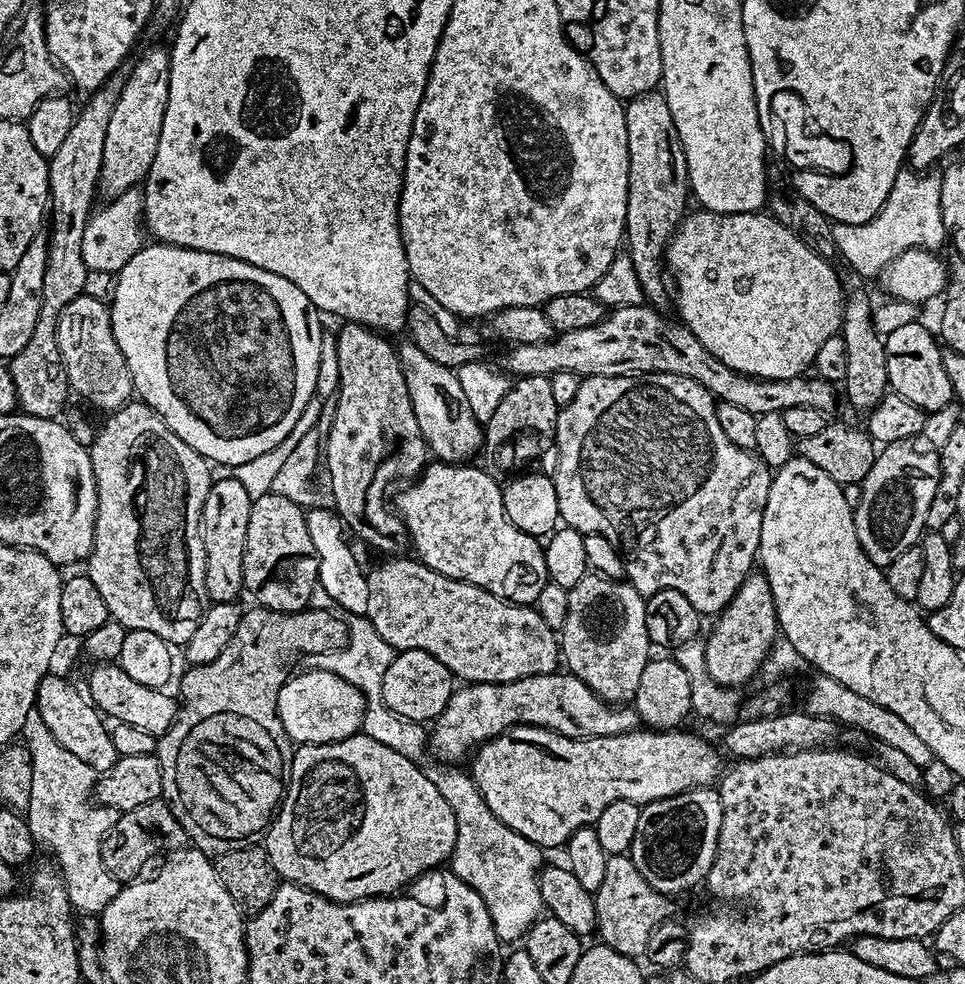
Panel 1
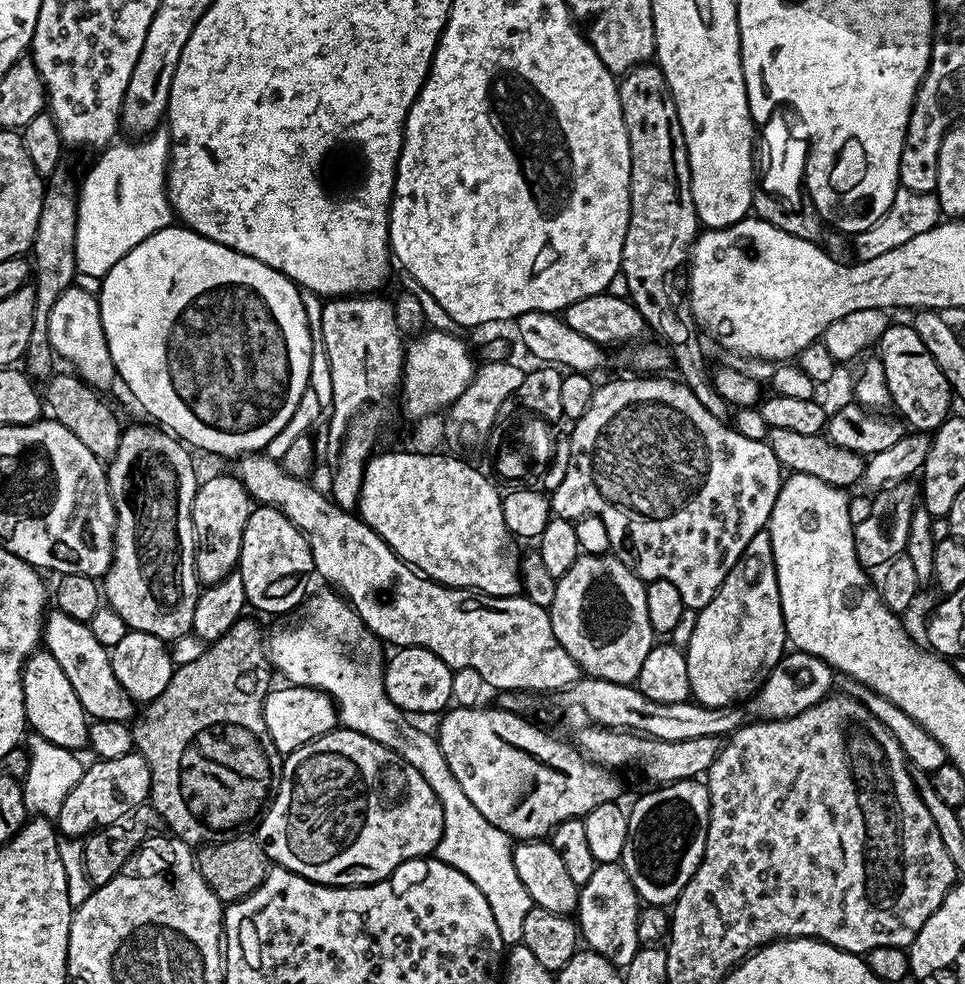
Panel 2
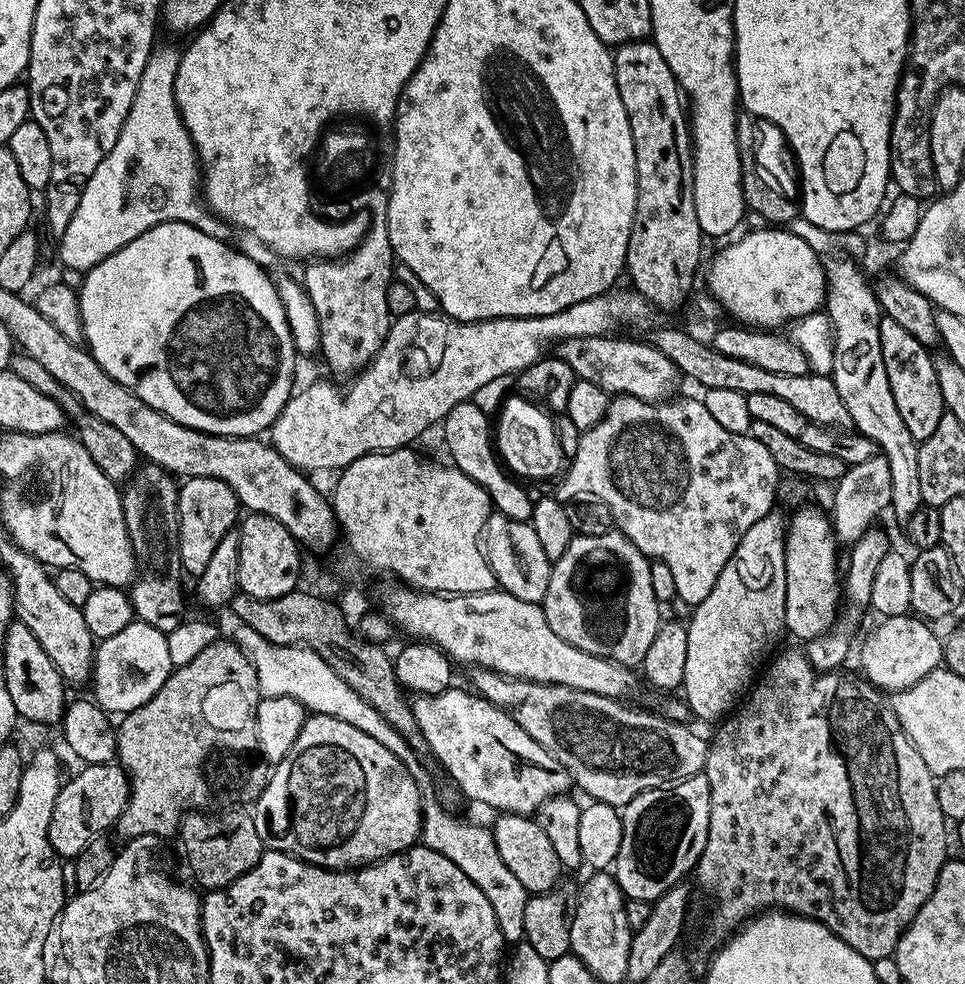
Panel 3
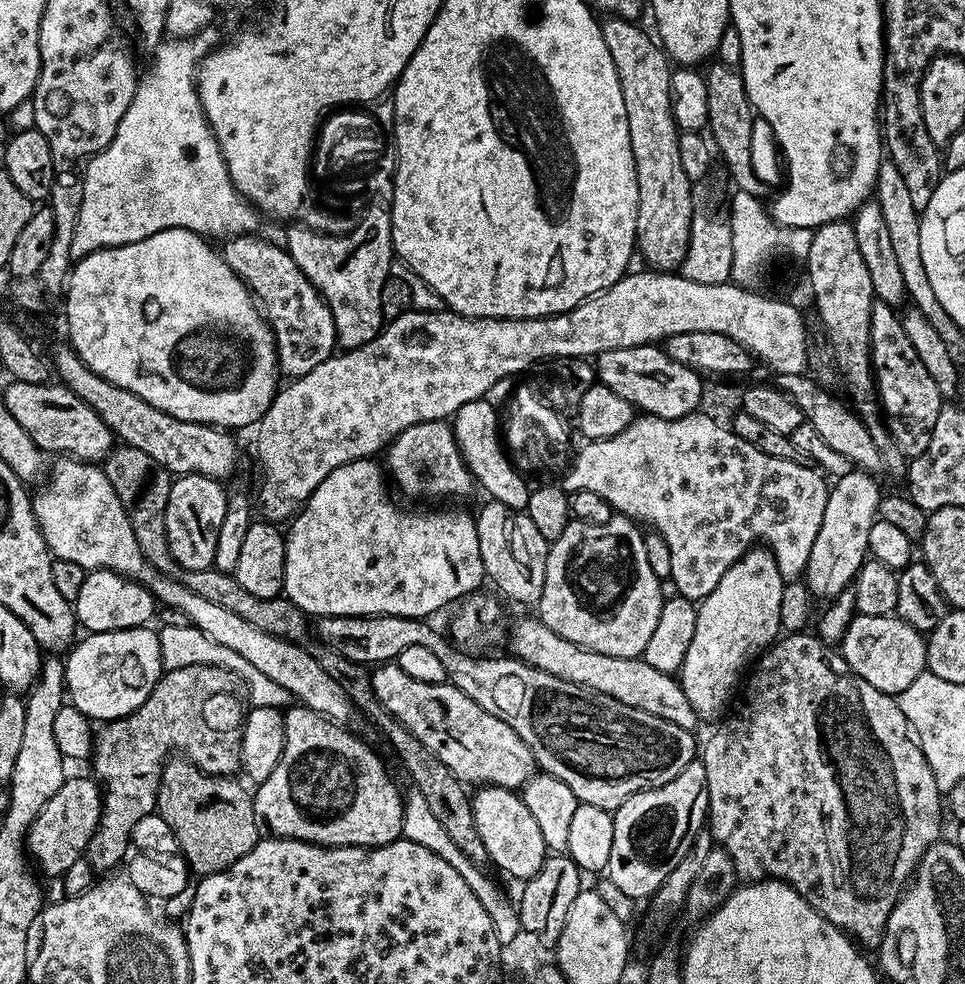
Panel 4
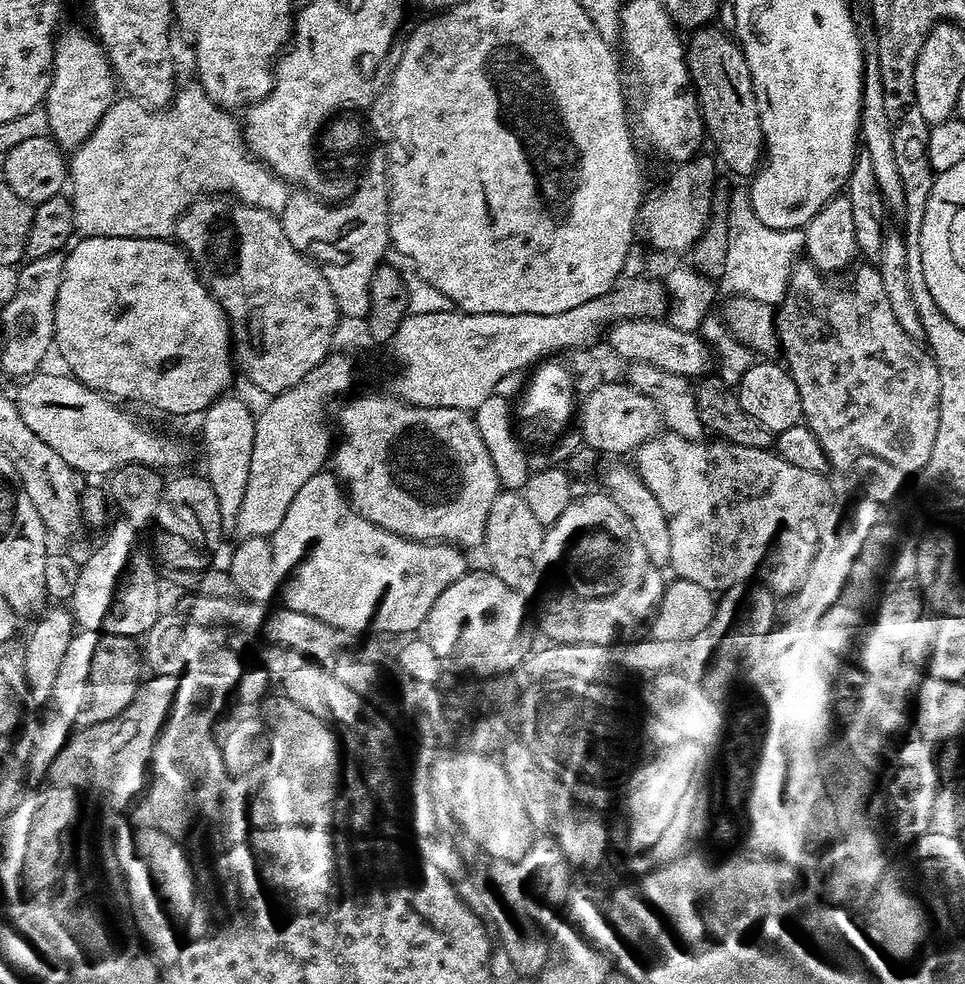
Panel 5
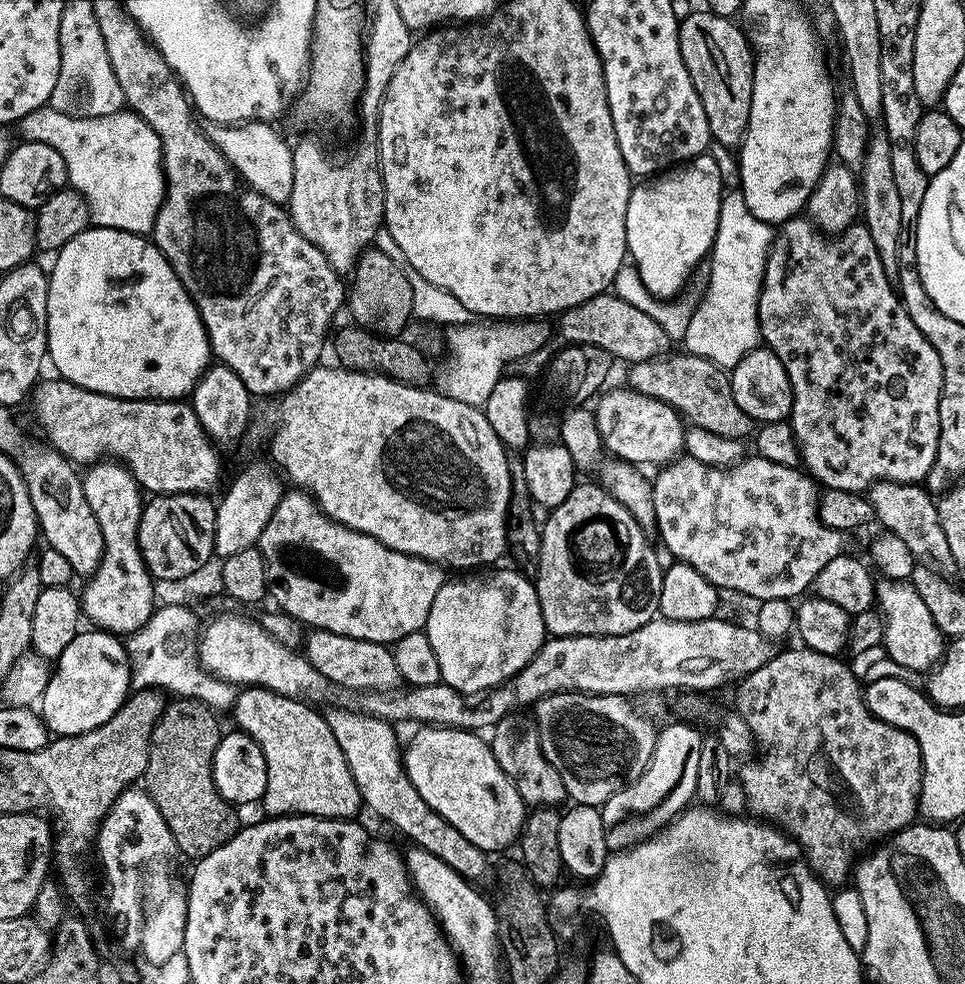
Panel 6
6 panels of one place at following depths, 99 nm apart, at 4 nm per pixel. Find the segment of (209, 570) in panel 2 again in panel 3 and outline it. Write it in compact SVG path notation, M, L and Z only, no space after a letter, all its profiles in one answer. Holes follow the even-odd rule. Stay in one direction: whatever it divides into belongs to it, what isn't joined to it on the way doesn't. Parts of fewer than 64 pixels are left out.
M187 477L179 485L177 494L177 524L178 552L181 555L183 571L192 578L198 578L202 570L206 570L214 550L218 550L218 542L227 532L233 531L238 524L236 511L241 511L242 505L237 500L234 490L226 486L218 478Z

